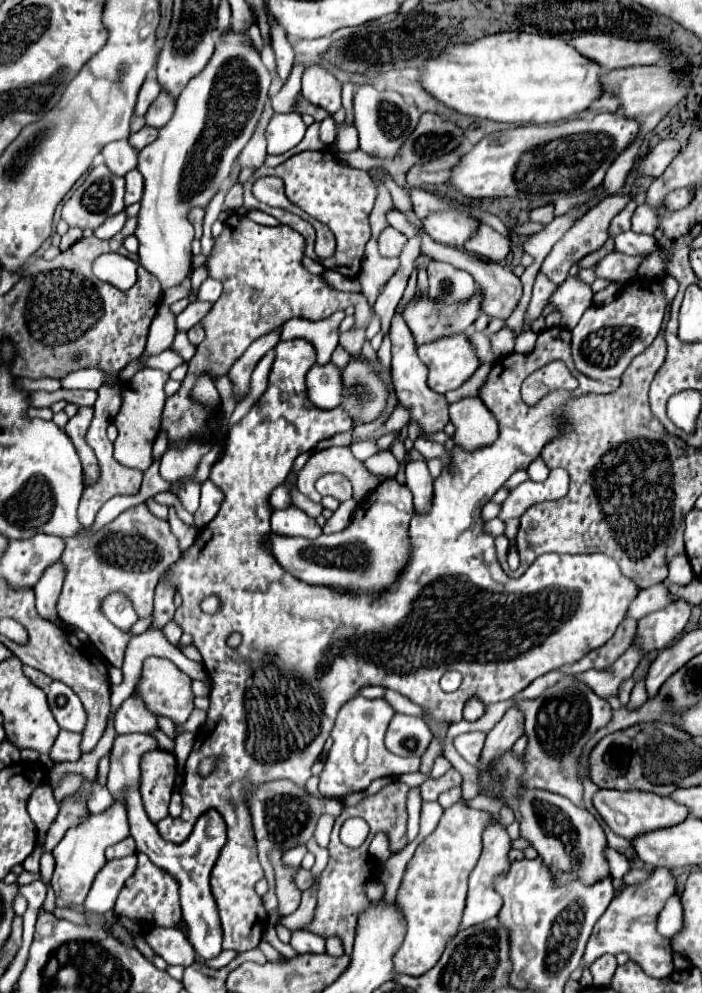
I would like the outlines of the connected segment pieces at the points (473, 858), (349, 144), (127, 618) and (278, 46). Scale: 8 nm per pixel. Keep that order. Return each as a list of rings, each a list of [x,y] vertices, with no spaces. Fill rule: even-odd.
[[[458,800],[454,806],[444,810],[438,828],[418,846],[416,854],[408,862],[396,896],[408,920],[406,940],[394,956],[394,968],[400,974],[426,974],[440,960],[446,944],[458,932],[462,910],[466,906],[468,876],[482,852],[482,830],[486,830],[492,820],[490,812],[474,810],[466,806],[464,800]]]
[[[346,122],[336,128],[336,142],[338,152],[354,152],[358,148],[358,132],[354,126],[348,126]]]
[[[110,594],[104,604],[102,604],[102,610],[106,614],[106,618],[116,624],[120,630],[124,632],[130,632],[130,628],[136,624],[138,620],[138,614],[134,612],[130,600],[124,596],[124,594]]]
[[[272,22],[270,34],[272,34],[272,50],[276,54],[276,70],[278,70],[278,76],[282,80],[286,80],[288,74],[290,74],[290,70],[292,70],[292,64],[294,64],[292,46],[290,46],[290,42],[288,42],[286,32],[282,30],[282,26],[278,26],[278,22]]]

